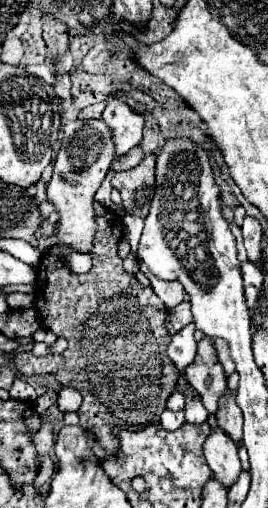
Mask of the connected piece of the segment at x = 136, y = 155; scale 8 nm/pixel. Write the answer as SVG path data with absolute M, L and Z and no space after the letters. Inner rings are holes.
M134 147L132 151L128 151L128 153L124 155L124 159L118 159L118 161L114 161L114 163L112 163L112 169L114 169L114 165L118 167L118 171L132 169L132 167L136 167L136 165L138 165L142 159L144 159L144 153L142 153L142 149L140 149L140 147Z

